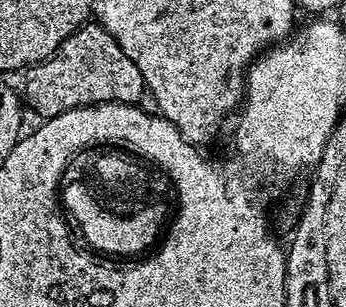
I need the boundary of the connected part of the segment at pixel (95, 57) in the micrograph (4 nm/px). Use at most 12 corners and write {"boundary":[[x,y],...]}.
{"boundary":[[97,23],[29,66],[20,93],[38,119],[139,104],[139,68]]}

